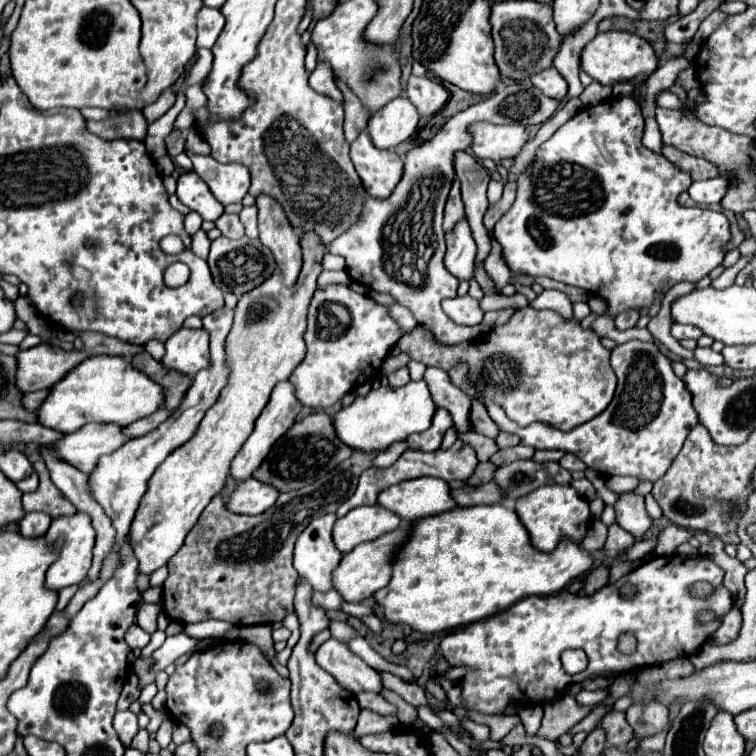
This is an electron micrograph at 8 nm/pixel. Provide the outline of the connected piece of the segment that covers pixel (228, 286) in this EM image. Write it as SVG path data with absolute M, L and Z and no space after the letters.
M217 237L215 241L211 241L211 253L209 253L207 263L211 267L211 275L217 287L225 293L231 291L237 297L261 285L275 271L273 253L259 239L249 239L249 237L243 237L237 241L227 239L227 237Z

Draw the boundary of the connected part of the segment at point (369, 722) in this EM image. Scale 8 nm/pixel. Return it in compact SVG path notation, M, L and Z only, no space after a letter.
M363 709L361 715L359 715L359 721L357 721L357 727L355 727L355 735L359 739L359 735L365 735L365 733L377 733L377 731L387 731L391 727L395 727L399 723L397 717L381 717L379 713L373 713L373 711L367 711Z

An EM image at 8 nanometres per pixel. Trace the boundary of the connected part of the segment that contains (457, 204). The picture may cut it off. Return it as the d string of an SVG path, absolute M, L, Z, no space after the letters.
M459 179L453 181L447 205L445 205L445 219L443 219L443 229L451 231L453 225L463 217L463 201L461 201L461 191L459 191Z

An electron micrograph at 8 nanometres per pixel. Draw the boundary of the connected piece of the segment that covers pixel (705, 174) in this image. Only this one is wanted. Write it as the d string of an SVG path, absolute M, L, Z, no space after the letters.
M665 145L665 147L663 147L663 155L665 155L675 167L679 167L679 169L685 171L685 173L689 173L693 181L697 181L697 179L711 179L711 177L715 177L715 175L719 173L713 163L709 163L709 161L705 161L705 159L697 159L697 157L693 157L693 155L687 155L687 153L683 153L683 151L675 149L675 147L667 147L667 145Z

